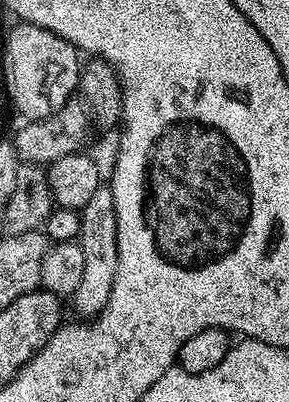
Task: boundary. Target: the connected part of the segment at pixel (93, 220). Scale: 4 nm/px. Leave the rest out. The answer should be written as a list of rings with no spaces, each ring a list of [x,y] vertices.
[[[101,188],[90,196],[90,201],[80,211],[80,247],[85,257],[85,271],[82,272],[81,283],[72,295],[72,301],[77,312],[94,318],[100,314],[102,308],[109,302],[110,292],[113,290],[114,276],[117,275],[117,240],[118,216],[114,208],[114,196],[111,189]]]

